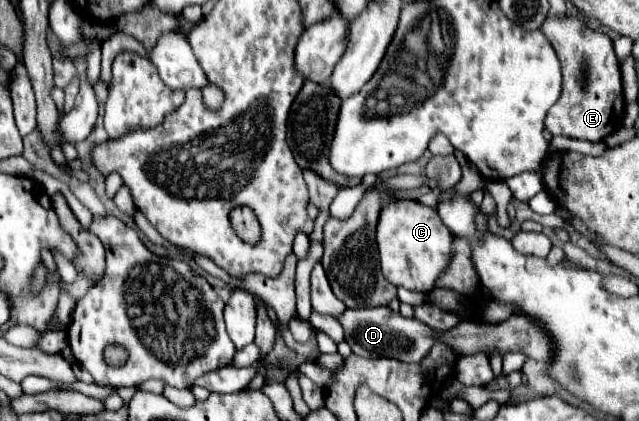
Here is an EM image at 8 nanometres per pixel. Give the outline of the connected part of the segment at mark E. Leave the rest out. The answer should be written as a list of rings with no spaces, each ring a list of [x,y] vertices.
[[[576,17],[546,19],[540,27],[552,43],[562,65],[562,93],[560,99],[548,109],[546,127],[552,135],[564,135],[584,141],[602,141],[614,133],[622,123],[622,81],[620,65],[612,49],[612,39],[600,31],[586,27]]]

